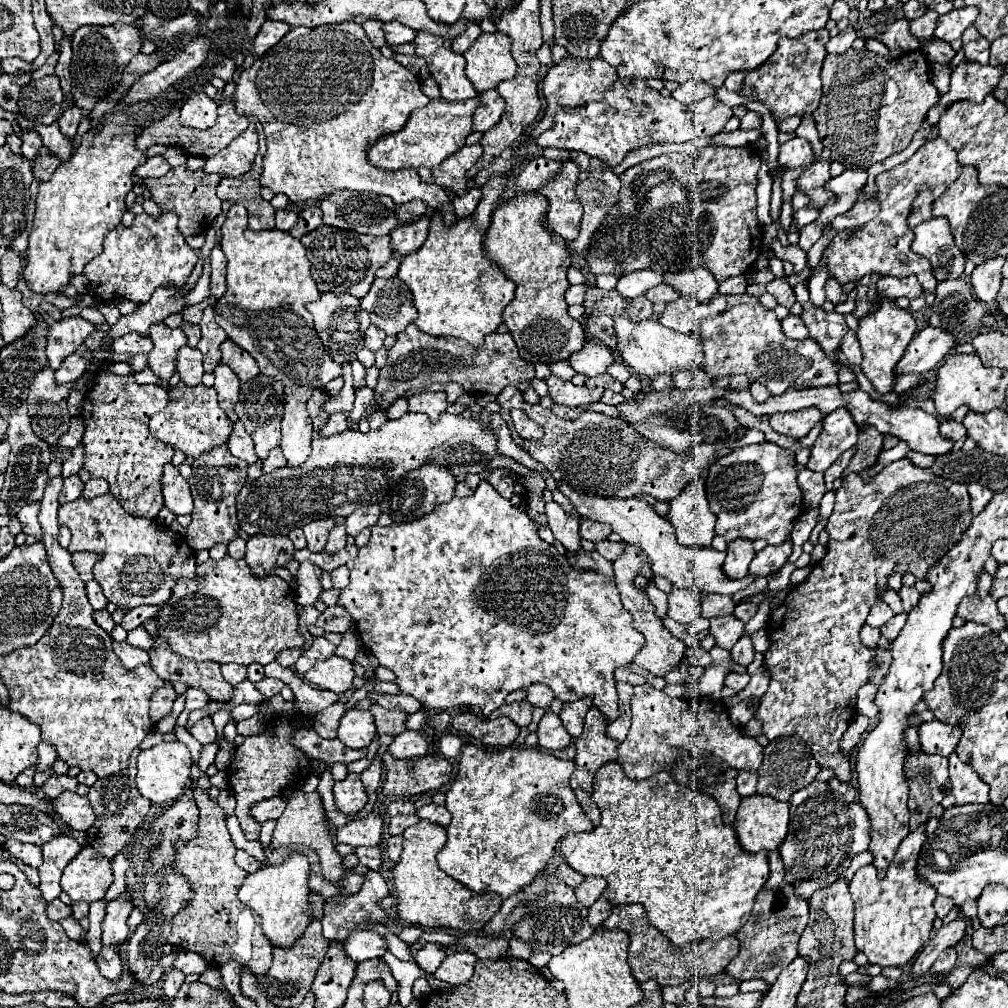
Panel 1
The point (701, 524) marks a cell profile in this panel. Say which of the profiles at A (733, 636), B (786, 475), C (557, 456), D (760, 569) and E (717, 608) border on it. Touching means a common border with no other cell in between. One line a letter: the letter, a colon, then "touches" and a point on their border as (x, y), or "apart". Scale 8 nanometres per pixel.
A: apart
B: touches (708, 503)
C: touches (686, 485)
D: apart
E: apart

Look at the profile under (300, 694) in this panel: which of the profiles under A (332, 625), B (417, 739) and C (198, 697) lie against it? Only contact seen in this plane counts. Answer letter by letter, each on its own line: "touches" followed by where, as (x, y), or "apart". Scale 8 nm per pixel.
A: apart
B: apart
C: apart

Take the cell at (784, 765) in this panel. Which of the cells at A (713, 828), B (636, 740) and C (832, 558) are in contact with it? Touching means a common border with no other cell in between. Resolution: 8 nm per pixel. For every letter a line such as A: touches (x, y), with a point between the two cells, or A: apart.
A: apart
B: touches (762, 759)
C: touches (805, 743)

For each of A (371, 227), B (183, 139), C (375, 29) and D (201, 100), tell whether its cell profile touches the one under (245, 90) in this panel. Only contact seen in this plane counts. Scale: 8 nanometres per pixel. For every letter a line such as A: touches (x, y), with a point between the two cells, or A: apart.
A: touches (359, 191)
B: touches (238, 111)
C: touches (369, 38)
D: apart

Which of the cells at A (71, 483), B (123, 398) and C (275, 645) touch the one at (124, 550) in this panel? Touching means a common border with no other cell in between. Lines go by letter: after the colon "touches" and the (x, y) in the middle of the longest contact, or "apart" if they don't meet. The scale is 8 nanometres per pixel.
A: touches (71, 501)
B: touches (127, 511)
C: touches (178, 582)

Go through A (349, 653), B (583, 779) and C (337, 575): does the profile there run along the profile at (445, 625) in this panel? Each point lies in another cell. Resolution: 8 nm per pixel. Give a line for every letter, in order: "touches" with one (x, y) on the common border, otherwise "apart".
A: touches (358, 636)
B: touches (601, 713)
C: touches (348, 577)

